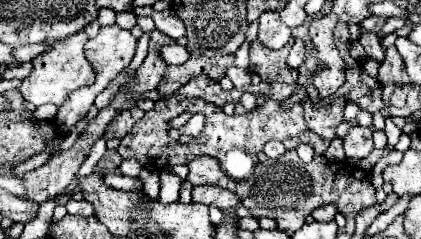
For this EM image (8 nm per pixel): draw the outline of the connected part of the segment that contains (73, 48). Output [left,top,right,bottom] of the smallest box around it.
[18,32,96,106]

